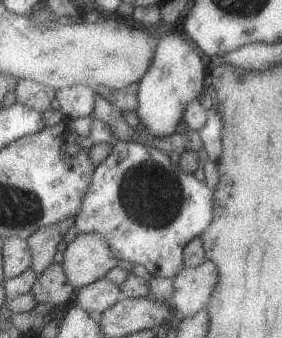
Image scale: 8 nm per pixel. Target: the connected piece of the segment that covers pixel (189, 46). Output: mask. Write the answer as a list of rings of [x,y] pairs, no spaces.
[[[179,30],[160,39],[154,61],[139,83],[139,108],[136,113],[142,129],[157,138],[165,138],[178,132],[179,125],[185,120],[188,104],[201,99],[201,95],[206,93],[211,65],[198,47]]]

